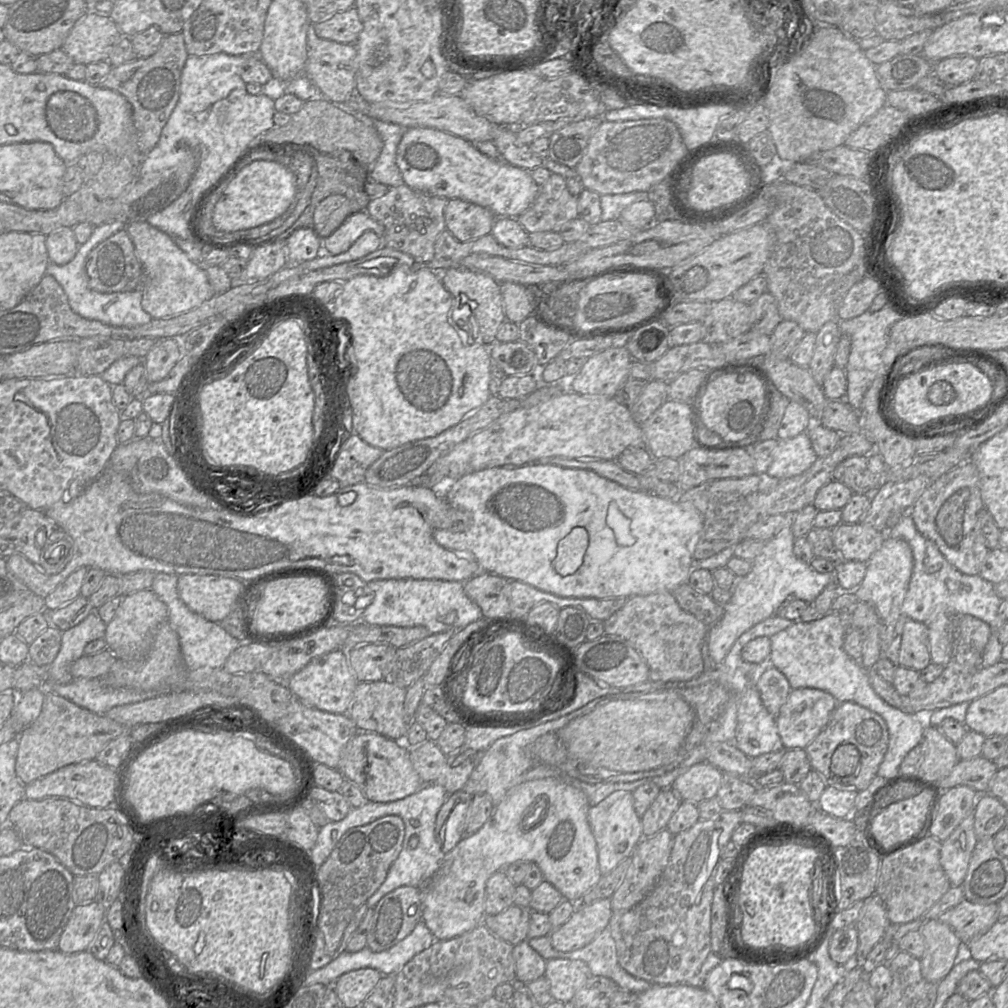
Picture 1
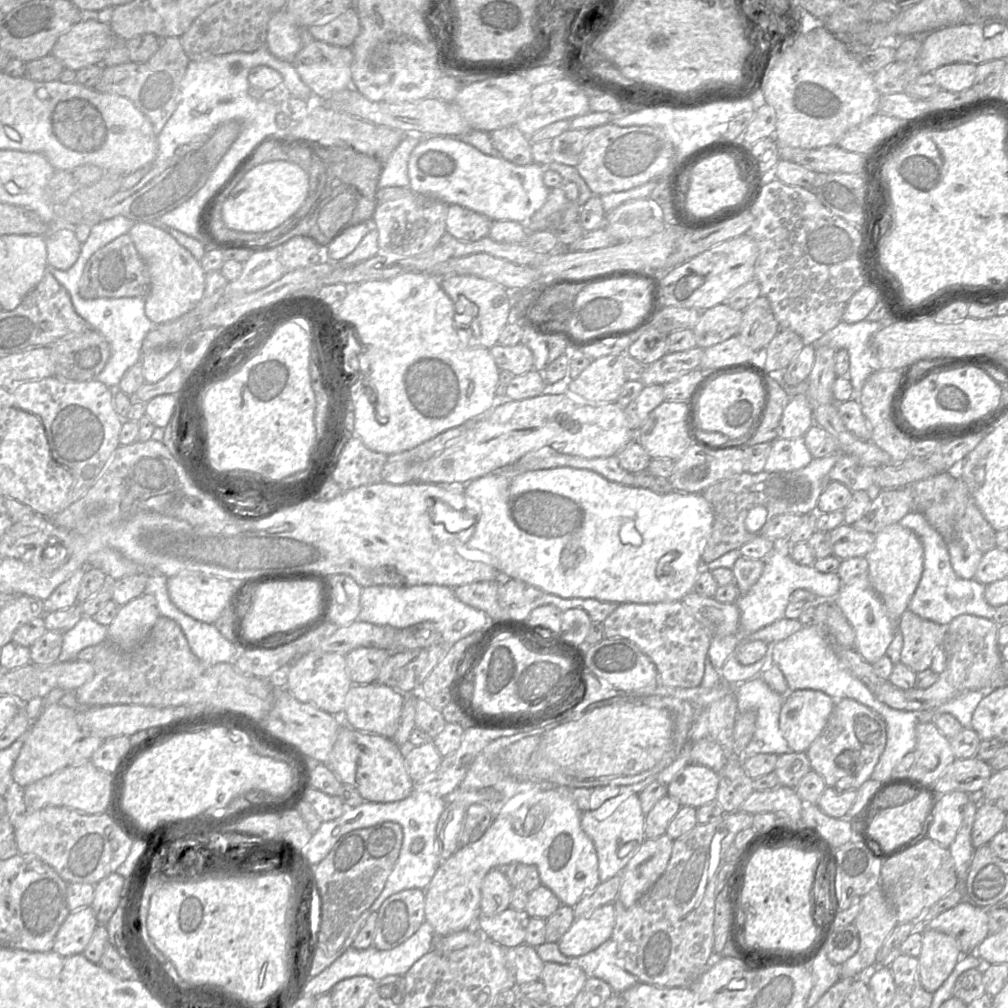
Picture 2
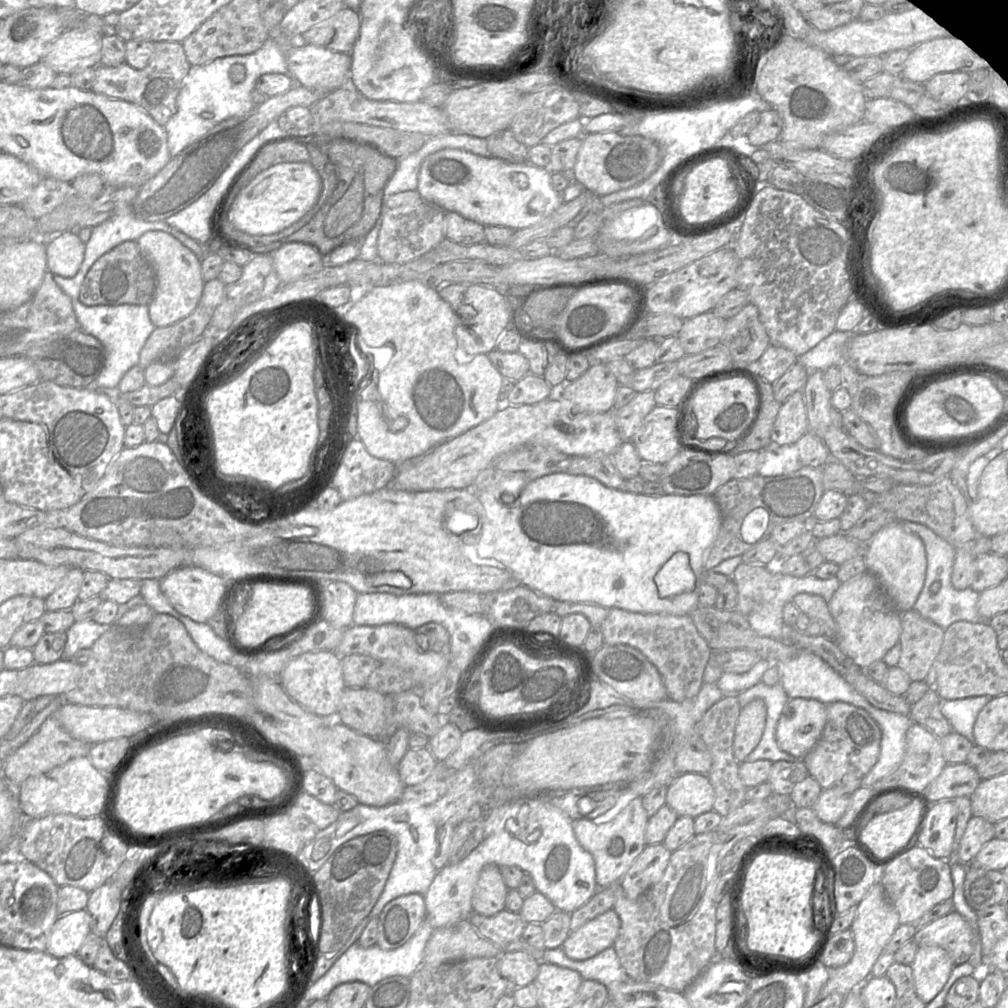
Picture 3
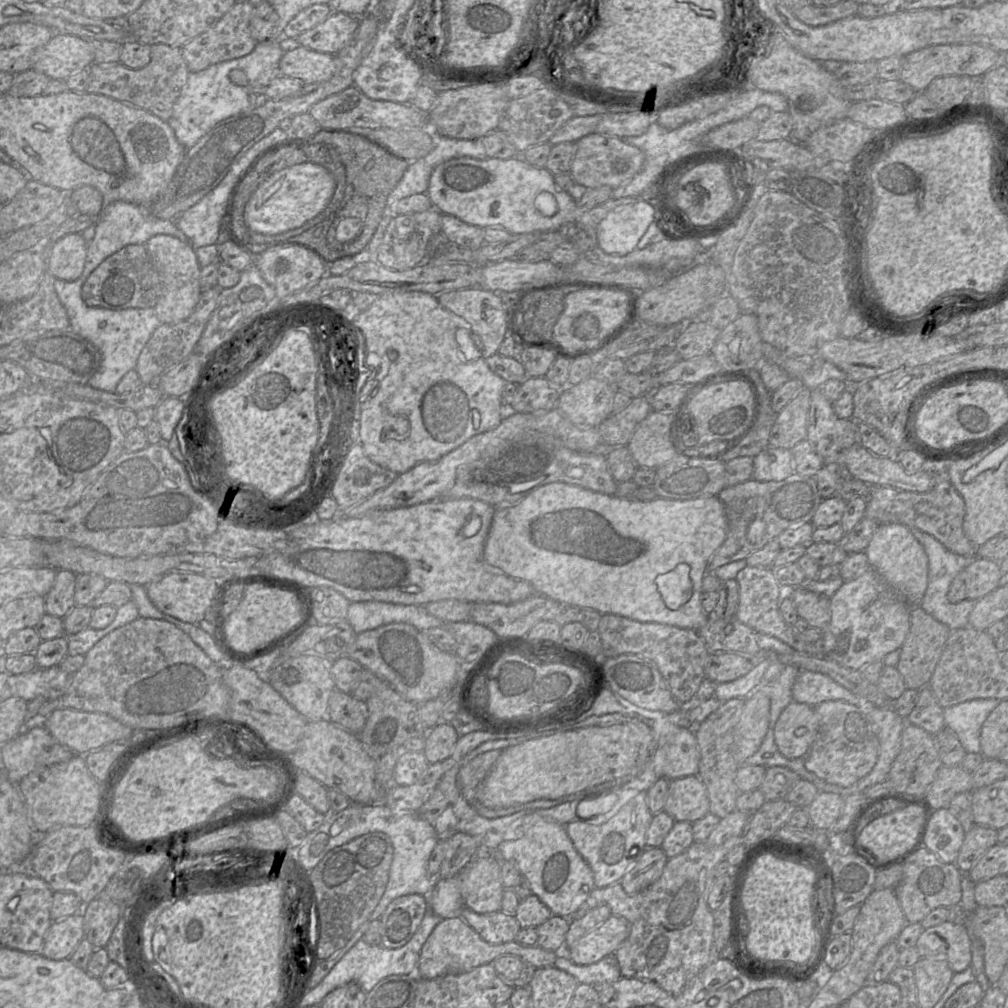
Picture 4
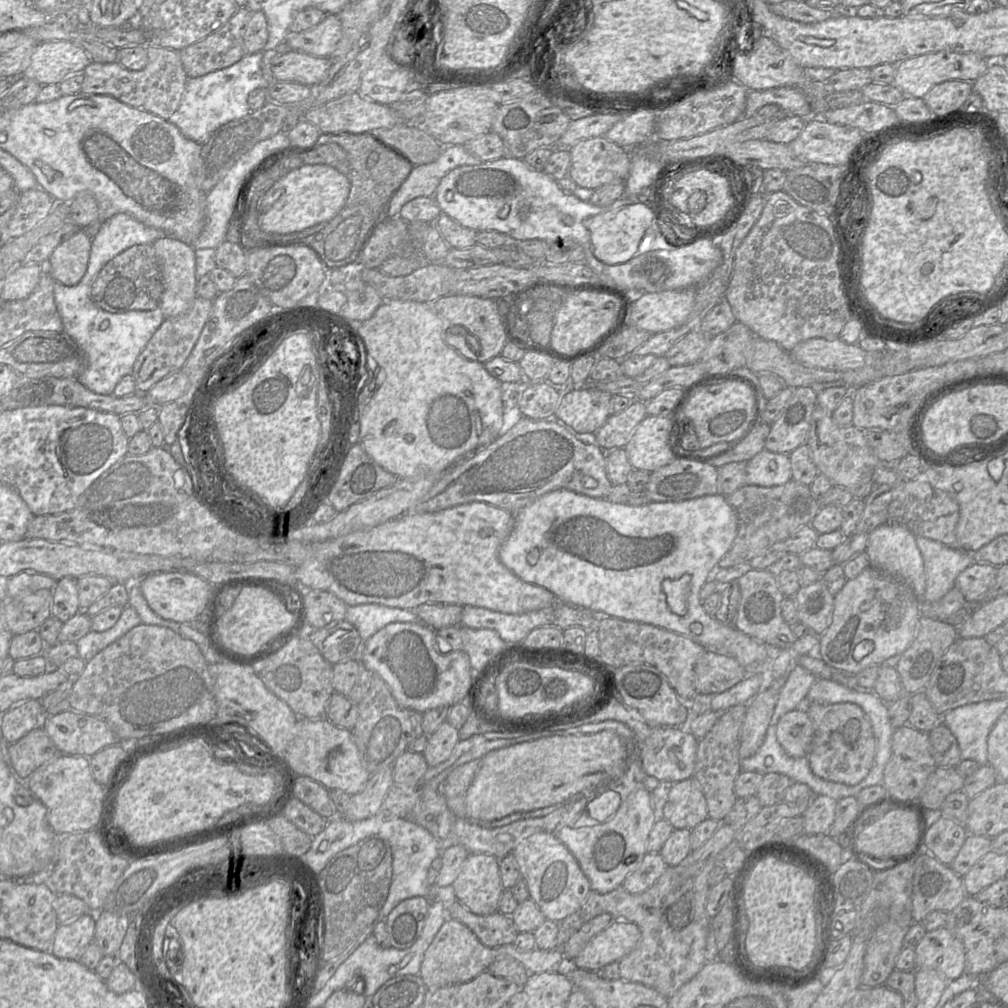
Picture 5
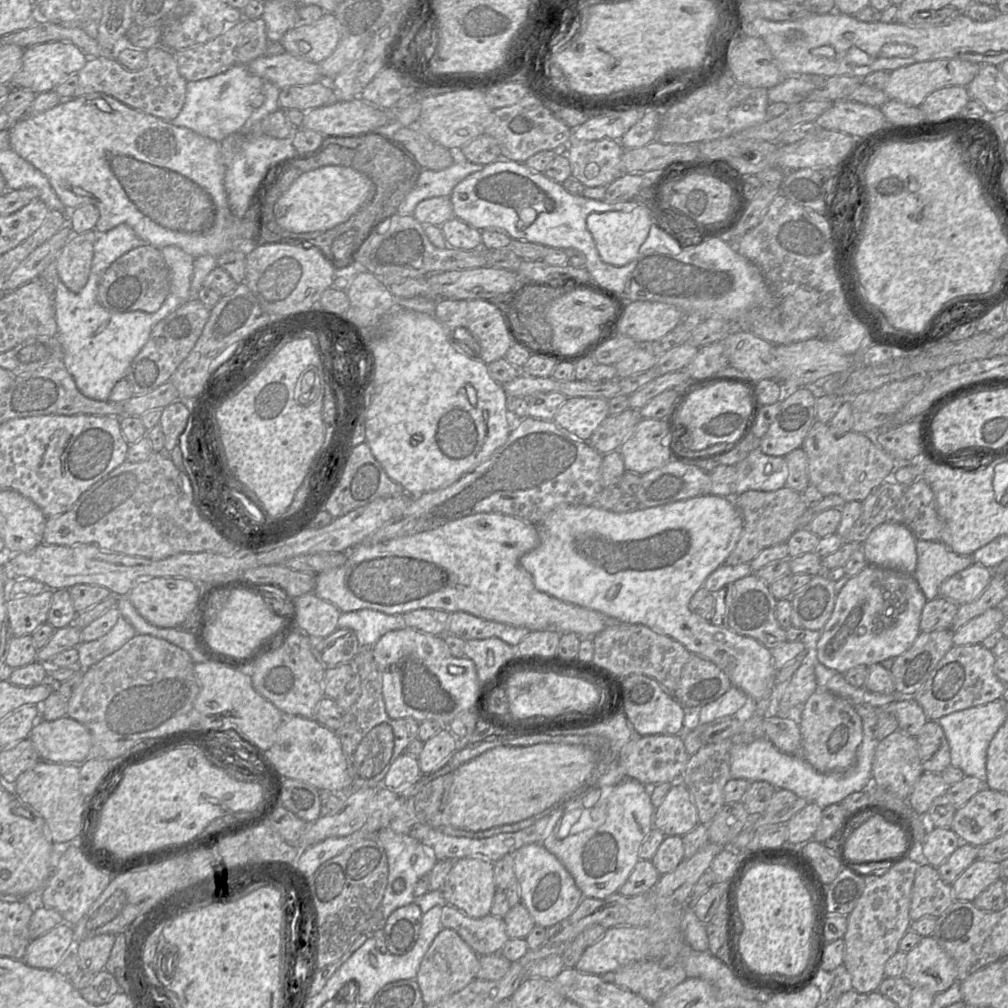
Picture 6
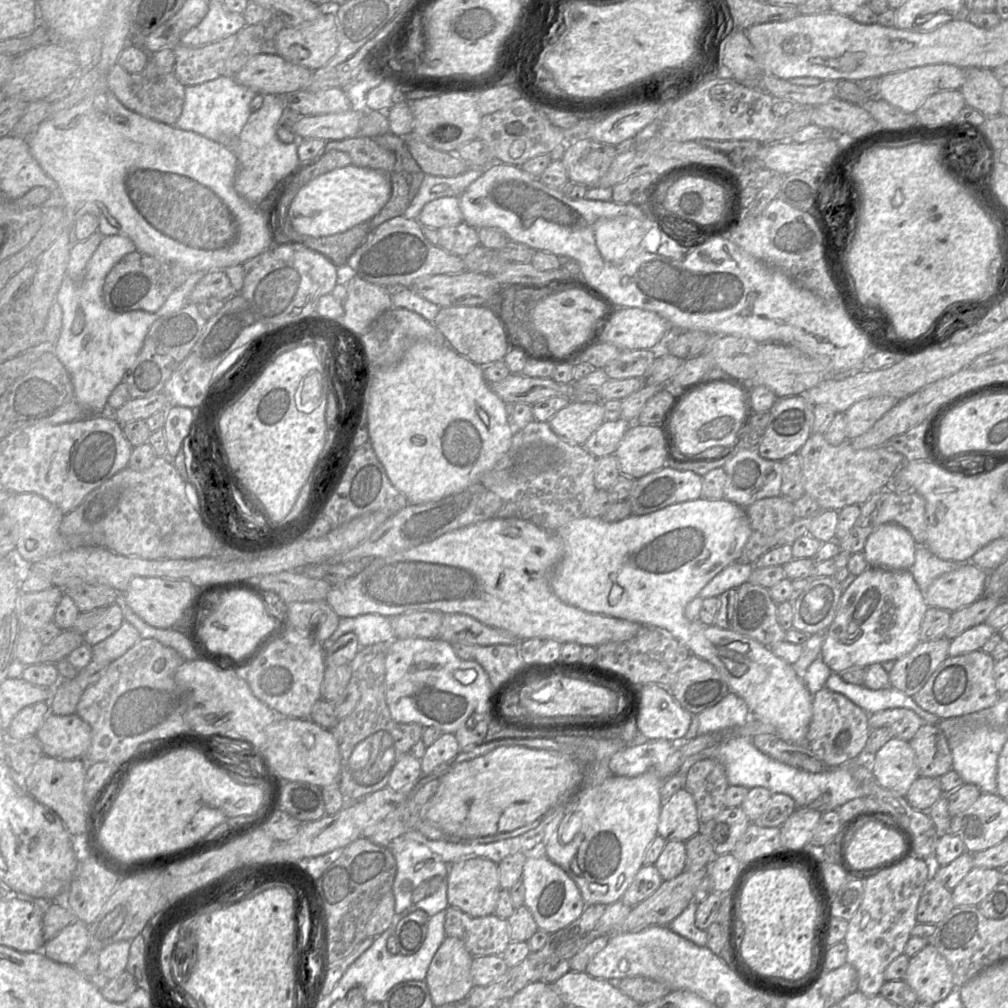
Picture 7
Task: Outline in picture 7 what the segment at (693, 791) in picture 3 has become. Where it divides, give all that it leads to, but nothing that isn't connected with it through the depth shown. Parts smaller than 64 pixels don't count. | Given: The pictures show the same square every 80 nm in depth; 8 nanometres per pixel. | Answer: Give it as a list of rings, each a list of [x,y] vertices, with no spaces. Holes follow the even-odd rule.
[[[684,787],[663,802],[657,834],[666,841],[686,842],[699,833],[700,825],[693,796]]]

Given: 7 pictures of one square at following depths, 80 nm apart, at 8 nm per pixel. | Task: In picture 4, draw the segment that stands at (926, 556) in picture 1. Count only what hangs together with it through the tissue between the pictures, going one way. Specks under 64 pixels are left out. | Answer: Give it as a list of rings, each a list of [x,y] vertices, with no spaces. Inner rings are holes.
[[[916,528],[909,529],[923,546],[928,558],[927,588],[919,606],[936,620],[947,625],[950,630],[968,626],[969,615],[974,609],[976,601],[966,598],[958,603],[951,603],[947,594],[955,576],[965,569],[971,558],[951,552],[940,541],[926,532]]]

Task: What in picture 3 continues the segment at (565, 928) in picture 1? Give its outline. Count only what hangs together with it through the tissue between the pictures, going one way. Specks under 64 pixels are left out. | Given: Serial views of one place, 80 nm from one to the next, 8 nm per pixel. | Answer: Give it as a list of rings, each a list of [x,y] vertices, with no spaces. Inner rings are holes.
[[[612,908],[570,932],[561,948],[571,960],[592,958],[613,946],[620,924],[619,916]]]

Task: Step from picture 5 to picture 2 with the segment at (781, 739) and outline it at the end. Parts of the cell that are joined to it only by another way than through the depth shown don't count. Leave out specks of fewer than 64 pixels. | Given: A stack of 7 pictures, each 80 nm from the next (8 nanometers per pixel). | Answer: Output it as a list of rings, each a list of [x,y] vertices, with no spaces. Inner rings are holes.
[[[816,690],[789,691],[780,711],[779,729],[793,752],[807,752],[821,735],[836,701]]]

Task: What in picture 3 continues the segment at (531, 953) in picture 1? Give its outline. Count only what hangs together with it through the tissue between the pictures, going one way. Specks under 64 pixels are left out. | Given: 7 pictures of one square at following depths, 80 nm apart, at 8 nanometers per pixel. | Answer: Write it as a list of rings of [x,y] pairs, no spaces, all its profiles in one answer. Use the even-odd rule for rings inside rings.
[[[522,951],[503,952],[498,957],[497,968],[501,976],[517,987],[533,983],[539,971],[540,962]]]

